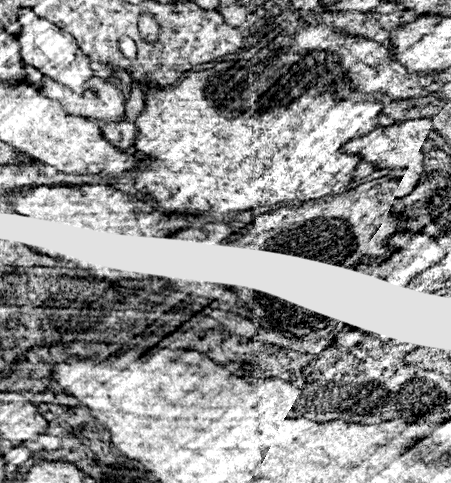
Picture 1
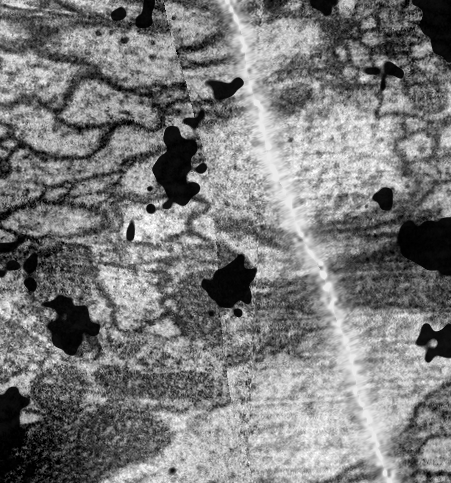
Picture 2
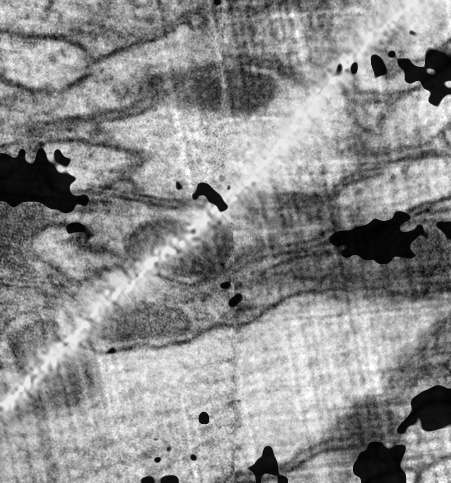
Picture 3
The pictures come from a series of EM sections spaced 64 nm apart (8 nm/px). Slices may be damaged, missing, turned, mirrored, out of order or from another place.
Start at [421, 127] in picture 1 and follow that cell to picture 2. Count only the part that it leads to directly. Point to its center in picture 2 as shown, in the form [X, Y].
[142, 223]

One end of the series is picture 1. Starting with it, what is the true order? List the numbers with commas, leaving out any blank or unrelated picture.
1, 3, 2

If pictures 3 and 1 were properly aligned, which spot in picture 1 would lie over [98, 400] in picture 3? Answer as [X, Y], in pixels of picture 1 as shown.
[378, 470]

